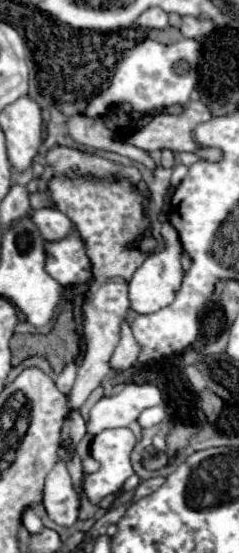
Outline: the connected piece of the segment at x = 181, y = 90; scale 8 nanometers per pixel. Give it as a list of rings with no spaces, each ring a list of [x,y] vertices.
[[[183,38],[175,44],[143,40],[141,44],[131,48],[115,66],[109,86],[89,100],[89,104],[85,106],[85,116],[109,116],[115,106],[121,104],[131,104],[139,114],[159,114],[173,104],[187,104],[191,92],[197,86],[199,54],[201,46],[193,38]]]

